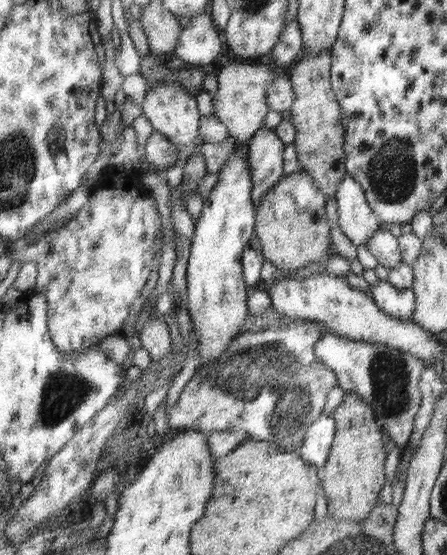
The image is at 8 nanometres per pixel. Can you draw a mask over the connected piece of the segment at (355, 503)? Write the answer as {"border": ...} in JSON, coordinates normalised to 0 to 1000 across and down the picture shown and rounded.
{"border":[[[772,708],[745,750],[756,769],[718,865],[718,886],[732,895],[734,928],[756,937],[792,937],[808,942],[839,921],[852,883],[866,872],[861,800],[870,789],[848,762],[843,742],[801,710]]]}

